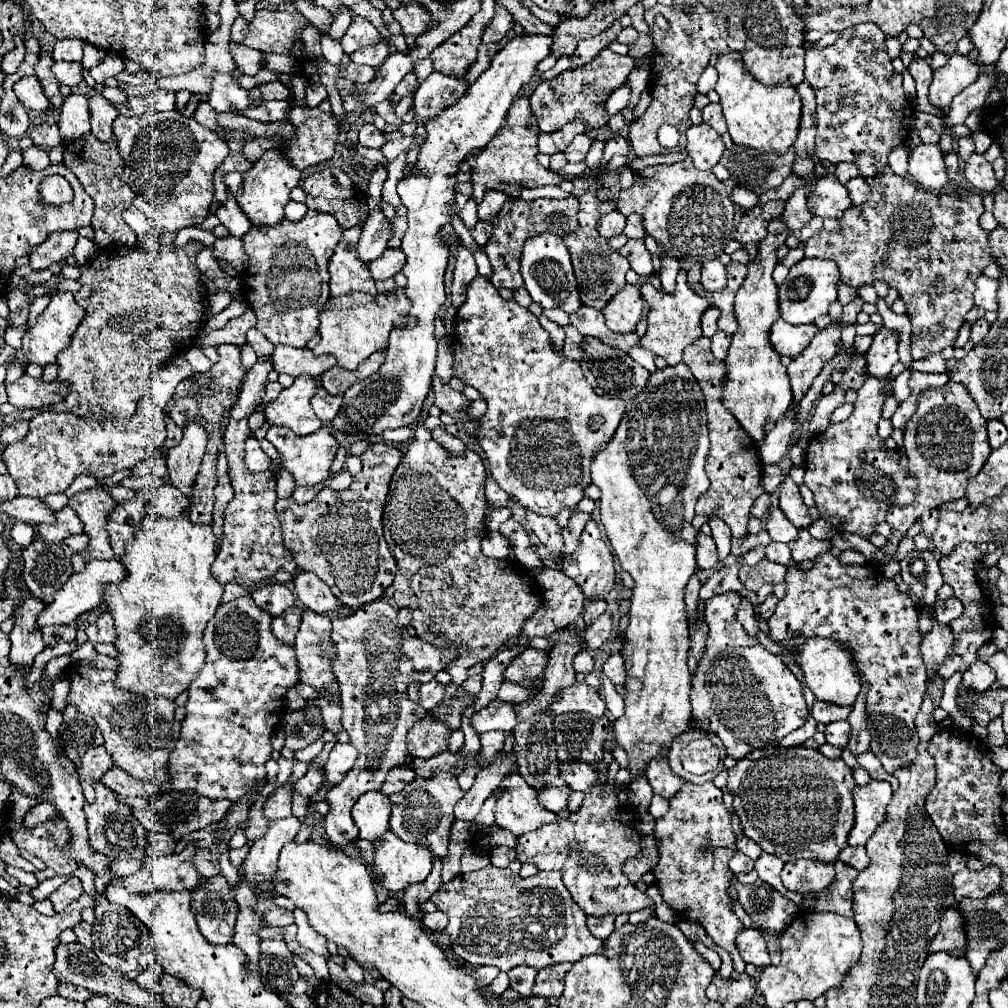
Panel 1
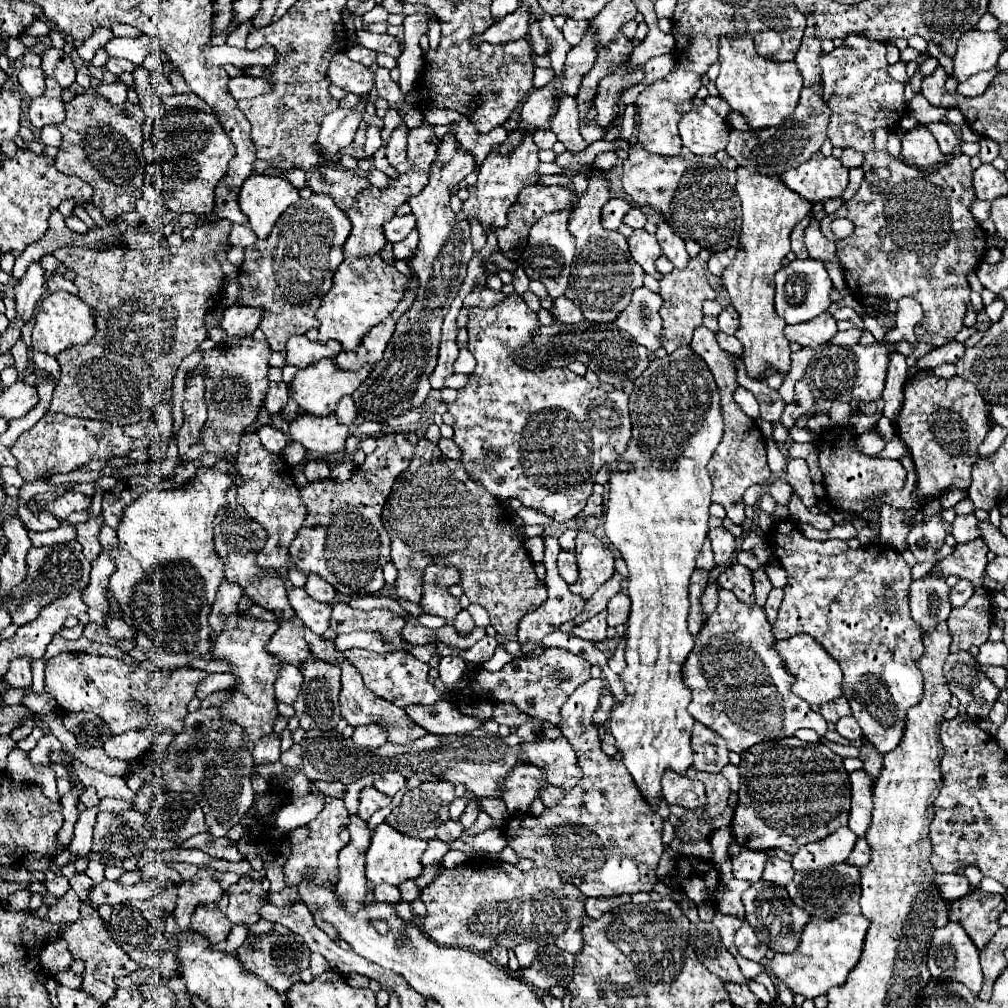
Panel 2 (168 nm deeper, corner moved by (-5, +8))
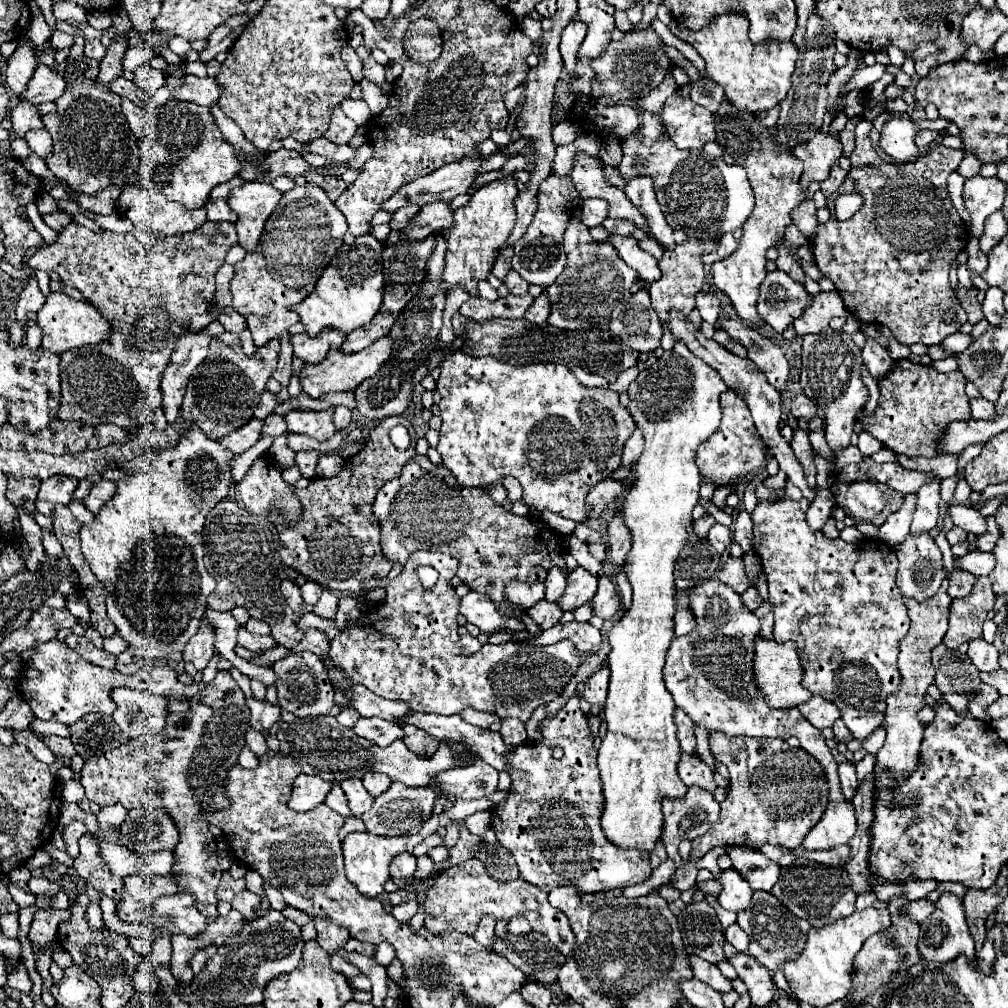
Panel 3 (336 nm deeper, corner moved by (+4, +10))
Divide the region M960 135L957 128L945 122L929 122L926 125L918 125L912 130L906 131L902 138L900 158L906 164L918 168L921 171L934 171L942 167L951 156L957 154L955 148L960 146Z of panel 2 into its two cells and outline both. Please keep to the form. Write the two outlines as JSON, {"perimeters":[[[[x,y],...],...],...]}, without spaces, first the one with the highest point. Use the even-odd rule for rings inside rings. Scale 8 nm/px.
{"perimeters":[[[[929,122],[925,125],[937,140],[941,153],[946,158],[957,154],[955,148],[960,146],[961,139],[957,128],[945,122]]],[[[925,125],[906,131],[902,138],[900,158],[921,171],[934,171],[947,162],[939,145]]]]}

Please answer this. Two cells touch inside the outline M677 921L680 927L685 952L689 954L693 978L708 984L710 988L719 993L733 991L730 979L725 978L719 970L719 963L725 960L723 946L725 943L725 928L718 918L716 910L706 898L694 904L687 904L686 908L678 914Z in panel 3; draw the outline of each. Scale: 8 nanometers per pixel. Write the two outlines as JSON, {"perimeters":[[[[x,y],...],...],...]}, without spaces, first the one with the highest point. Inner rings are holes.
{"perimeters":[[[[706,898],[687,904],[678,914],[677,921],[687,954],[698,956],[715,965],[725,960],[725,928]]],[[[689,955],[690,966],[693,971],[693,978],[708,984],[710,988],[719,993],[733,991],[730,979],[725,978],[719,970],[719,965],[711,964],[698,956]]]]}

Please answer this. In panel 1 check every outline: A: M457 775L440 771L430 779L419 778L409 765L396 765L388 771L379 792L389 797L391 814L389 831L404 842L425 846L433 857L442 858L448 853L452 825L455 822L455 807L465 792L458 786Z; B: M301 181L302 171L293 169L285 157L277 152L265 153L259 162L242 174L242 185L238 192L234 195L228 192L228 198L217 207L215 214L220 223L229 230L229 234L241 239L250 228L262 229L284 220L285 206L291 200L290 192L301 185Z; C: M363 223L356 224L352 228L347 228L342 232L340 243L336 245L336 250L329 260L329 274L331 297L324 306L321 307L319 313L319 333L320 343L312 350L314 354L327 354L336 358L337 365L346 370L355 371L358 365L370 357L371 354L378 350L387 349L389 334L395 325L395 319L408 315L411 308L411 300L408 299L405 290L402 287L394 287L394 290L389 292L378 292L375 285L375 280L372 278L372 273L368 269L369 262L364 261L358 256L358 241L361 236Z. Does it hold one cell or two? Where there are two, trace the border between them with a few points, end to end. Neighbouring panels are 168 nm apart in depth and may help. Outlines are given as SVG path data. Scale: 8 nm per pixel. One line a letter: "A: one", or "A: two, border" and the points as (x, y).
A: two, border (416, 776), (399, 792), (392, 793), (389, 797)
B: two, border (234, 195), (241, 212), (253, 226)
C: two, border (378, 292), (371, 294), (357, 290), (331, 297)

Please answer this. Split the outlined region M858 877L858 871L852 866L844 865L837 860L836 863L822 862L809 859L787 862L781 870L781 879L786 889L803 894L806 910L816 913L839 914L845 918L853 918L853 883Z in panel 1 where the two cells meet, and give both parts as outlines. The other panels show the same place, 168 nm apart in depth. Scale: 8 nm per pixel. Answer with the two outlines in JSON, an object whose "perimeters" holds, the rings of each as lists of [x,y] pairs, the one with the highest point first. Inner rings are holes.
{"perimeters":[[[[809,859],[787,862],[781,870],[781,879],[786,889],[805,893],[825,890],[835,878],[835,863]]],[[[841,860],[836,861],[835,871],[833,882],[825,890],[803,893],[803,906],[816,913],[832,912],[845,918],[853,918],[852,886],[858,877],[858,871],[852,869],[852,866],[844,865]]]]}

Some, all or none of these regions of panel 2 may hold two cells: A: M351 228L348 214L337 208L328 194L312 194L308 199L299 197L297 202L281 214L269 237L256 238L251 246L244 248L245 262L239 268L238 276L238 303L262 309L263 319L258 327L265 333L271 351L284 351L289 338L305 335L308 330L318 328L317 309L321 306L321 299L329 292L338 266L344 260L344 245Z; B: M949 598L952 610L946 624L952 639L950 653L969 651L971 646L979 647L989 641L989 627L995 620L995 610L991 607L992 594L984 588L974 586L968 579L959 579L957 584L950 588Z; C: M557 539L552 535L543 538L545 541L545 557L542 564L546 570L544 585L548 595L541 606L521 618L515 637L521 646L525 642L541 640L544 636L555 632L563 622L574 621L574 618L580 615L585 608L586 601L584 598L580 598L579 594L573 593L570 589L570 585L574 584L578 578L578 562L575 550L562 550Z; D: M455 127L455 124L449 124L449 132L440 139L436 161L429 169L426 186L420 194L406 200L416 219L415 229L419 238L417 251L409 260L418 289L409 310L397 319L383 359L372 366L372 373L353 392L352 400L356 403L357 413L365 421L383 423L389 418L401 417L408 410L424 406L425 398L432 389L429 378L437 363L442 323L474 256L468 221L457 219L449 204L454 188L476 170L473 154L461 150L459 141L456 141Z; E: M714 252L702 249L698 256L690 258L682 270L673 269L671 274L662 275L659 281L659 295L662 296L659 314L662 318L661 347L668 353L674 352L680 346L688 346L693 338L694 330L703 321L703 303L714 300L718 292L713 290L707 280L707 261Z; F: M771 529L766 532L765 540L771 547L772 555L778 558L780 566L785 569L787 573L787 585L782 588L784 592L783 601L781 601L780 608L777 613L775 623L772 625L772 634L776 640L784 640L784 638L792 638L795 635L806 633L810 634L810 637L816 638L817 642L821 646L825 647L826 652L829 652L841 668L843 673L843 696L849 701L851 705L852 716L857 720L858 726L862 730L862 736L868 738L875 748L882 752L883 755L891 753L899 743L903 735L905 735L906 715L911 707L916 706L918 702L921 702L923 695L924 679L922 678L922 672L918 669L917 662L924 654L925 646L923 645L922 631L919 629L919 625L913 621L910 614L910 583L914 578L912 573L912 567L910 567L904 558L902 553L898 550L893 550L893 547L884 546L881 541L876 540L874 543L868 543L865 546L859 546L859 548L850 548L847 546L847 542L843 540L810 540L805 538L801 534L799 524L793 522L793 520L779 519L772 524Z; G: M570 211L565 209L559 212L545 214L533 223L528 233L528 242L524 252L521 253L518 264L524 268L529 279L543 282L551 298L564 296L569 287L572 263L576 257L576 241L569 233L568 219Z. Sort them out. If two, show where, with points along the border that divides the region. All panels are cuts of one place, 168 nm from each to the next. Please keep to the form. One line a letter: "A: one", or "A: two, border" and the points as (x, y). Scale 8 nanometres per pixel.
A: one
B: two, border (974, 586), (966, 602), (962, 606), (952, 608)
C: two, border (561, 549), (556, 557), (556, 568), (569, 585)
D: one
E: one
F: one
G: one

